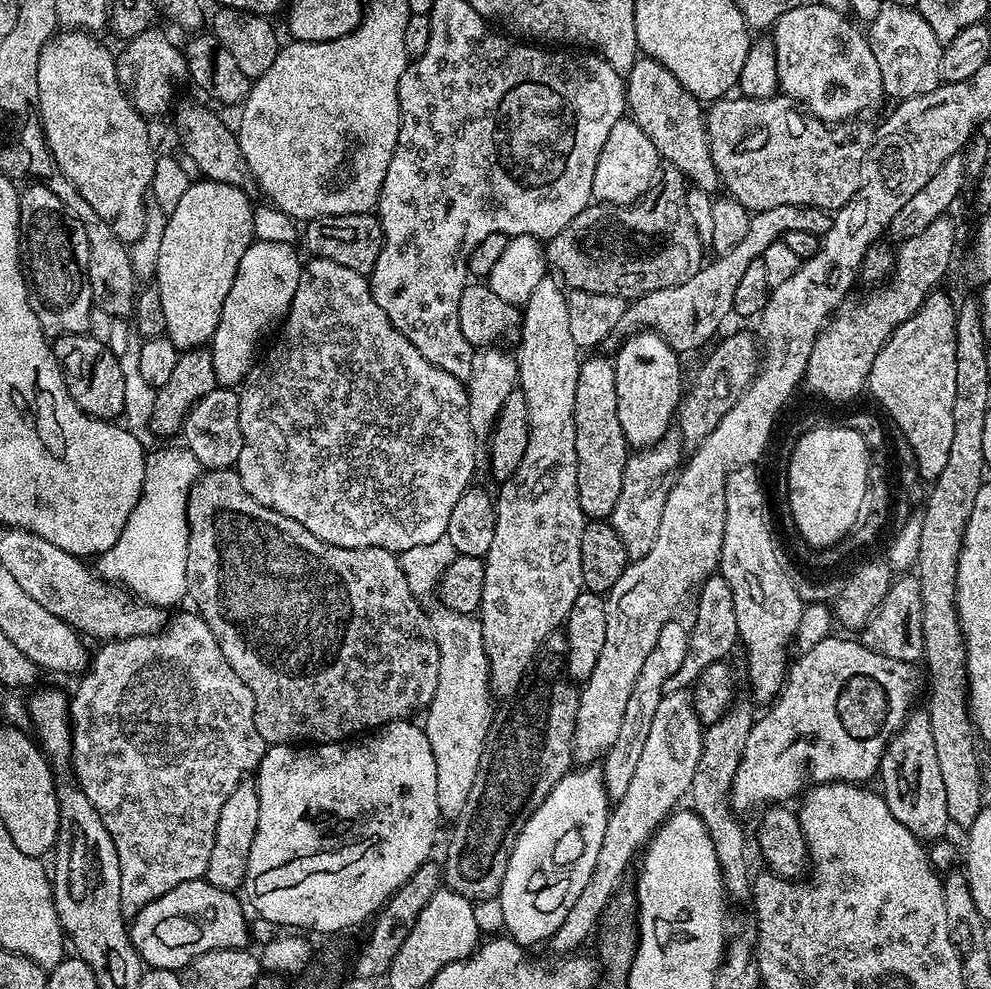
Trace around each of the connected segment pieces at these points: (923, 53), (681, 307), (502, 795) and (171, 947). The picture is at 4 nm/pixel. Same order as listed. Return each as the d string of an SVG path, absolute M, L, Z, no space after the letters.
M884 2L878 10L878 18L870 22L870 28L868 43L874 50L878 71L882 73L885 97L893 96L893 101L899 102L924 94L924 74L934 74L934 46L941 44L926 18L922 18L915 7Z
M801 204L794 206L773 206L752 216L746 235L734 250L717 255L713 264L705 263L682 286L670 286L666 290L654 290L631 301L618 322L615 335L627 338L636 335L641 329L656 332L678 354L696 352L720 327L727 316L733 315L734 290L738 290L738 281L742 278L750 262L763 257L766 246L781 239L790 230L806 230L809 234L823 237L830 230L832 216L823 208L804 208Z
M557 630L551 632L544 639L542 651L537 655L529 673L524 678L523 684L520 685L518 691L511 697L510 702L504 709L497 711L492 718L492 725L488 728L488 737L484 743L484 753L480 759L480 769L474 778L474 786L470 790L470 798L468 806L460 813L455 821L456 829L452 832L452 837L448 840L448 853L442 859L442 880L445 885L451 887L454 892L461 892L466 899L479 902L479 900L488 900L499 897L500 887L502 886L502 878L506 878L506 866L510 862L510 854L514 850L514 842L518 838L518 834L522 834L522 826L526 826L526 822L530 818L530 814L534 814L534 810L538 810L538 806L542 806L542 802L550 794L550 790L554 790L554 786L559 782L567 772L573 767L572 759L572 739L574 738L574 726L578 718L578 706L580 705L580 693L577 685L573 683L566 671L566 656L568 651L568 641L563 631Z
M204 878L174 886L174 890L131 917L130 935L140 959L148 968L183 970L210 950L245 947L249 943L248 920L244 917L245 905L242 900L240 905L238 897L236 892L222 890Z

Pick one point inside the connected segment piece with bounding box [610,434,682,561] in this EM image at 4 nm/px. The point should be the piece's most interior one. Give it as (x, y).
(645, 483)

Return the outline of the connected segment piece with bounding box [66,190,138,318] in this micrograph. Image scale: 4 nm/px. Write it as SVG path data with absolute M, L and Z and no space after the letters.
M75 190L69 191L66 203L72 215L80 217L82 226L86 230L86 242L90 246L88 267L90 294L94 307L98 310L106 310L106 314L110 314L113 318L131 317L136 306L138 281L134 274L129 245L120 241L118 234L114 234L114 230L110 230L110 226L102 222L102 218L98 218L98 214L90 207L90 202L83 200Z

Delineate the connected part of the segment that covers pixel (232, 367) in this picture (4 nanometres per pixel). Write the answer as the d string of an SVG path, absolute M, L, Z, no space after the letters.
M257 239L242 254L242 262L238 262L238 274L234 278L234 286L230 286L230 294L226 294L226 302L222 306L222 318L218 318L218 330L214 330L210 341L210 351L214 362L214 374L217 385L240 386L247 380L249 372L257 363L256 351L260 343L281 327L294 301L294 292L298 287L298 280L302 267L302 259L288 244L280 240Z

